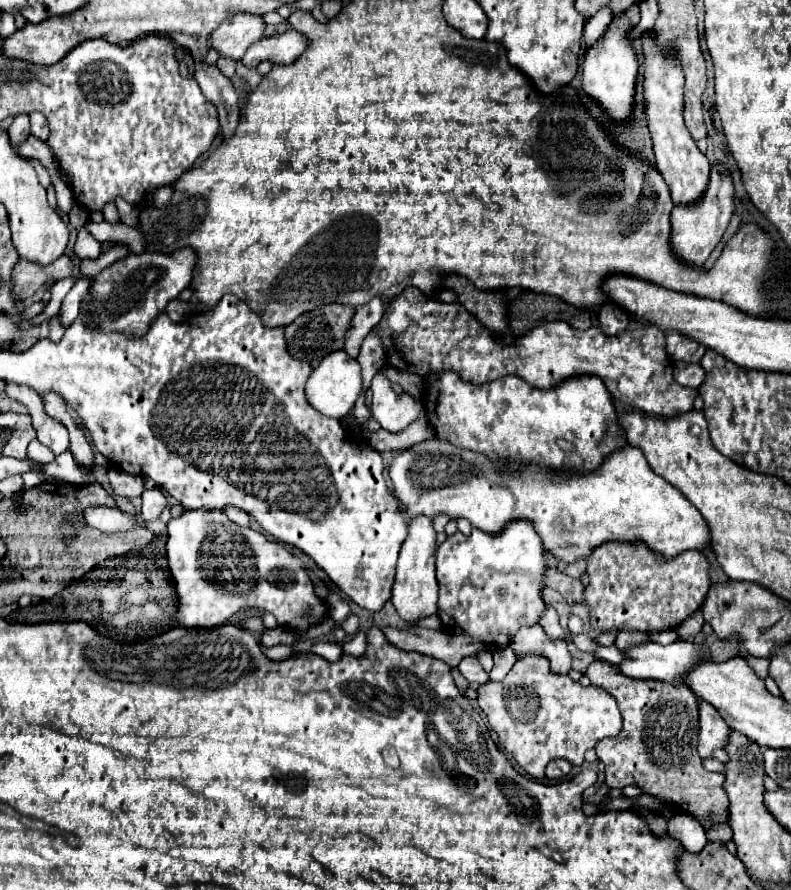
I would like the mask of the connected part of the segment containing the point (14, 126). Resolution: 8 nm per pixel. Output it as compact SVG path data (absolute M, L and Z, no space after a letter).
M20 114L14 118L14 122L10 124L8 128L8 134L12 140L22 140L24 136L30 134L30 122L28 122L28 116L26 114Z

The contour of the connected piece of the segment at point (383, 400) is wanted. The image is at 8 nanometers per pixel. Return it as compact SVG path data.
M382 370L372 380L372 418L388 432L402 432L408 424L418 420L424 414L420 400L410 394L394 394L390 388L390 380L382 374Z

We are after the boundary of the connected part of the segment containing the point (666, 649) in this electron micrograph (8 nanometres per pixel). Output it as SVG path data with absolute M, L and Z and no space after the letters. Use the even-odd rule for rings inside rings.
M644 642L624 648L624 660L616 670L628 678L638 680L666 680L680 682L680 678L702 660L702 648L690 642L674 642L668 646Z

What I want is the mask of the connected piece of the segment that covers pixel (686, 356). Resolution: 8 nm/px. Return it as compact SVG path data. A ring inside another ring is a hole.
M676 332L666 334L666 348L672 360L682 360L682 362L700 362L700 358L706 352L704 346L696 346L694 340L688 340Z

